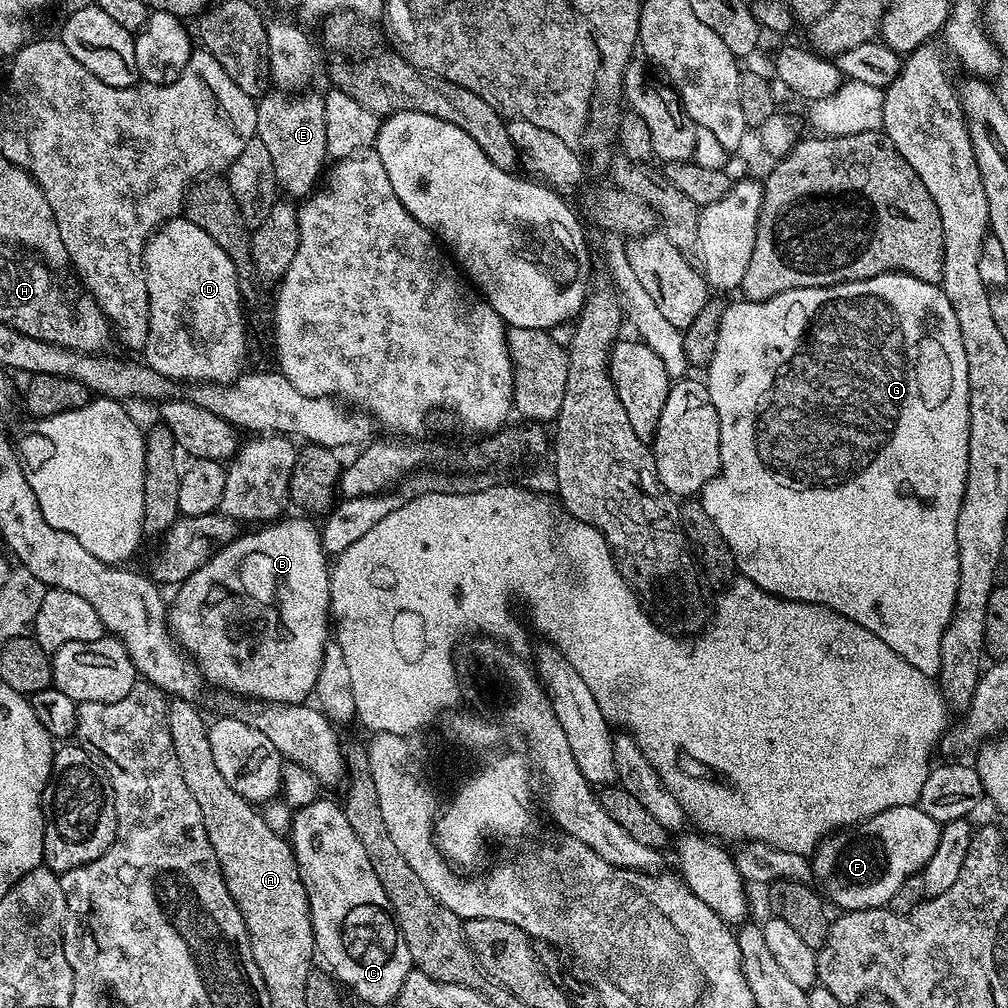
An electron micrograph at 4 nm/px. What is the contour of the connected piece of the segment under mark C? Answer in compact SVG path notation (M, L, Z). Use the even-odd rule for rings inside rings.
M318 798L305 808L296 808L293 813L290 843L300 877L306 886L319 959L329 964L327 967L331 975L358 999L368 1004L391 1005L402 990L402 982L406 982L409 972L413 971L412 959L396 925L386 890L382 890L382 882L378 882L378 874L374 874L370 858L366 858L366 849L362 847L362 842L358 842L350 822L346 822L343 807L337 801L335 804L332 800Z

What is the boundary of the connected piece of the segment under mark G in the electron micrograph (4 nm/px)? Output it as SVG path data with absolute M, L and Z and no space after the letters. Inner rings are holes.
M887 272L878 274L874 278L842 282L834 286L821 288L795 288L786 290L769 300L737 299L737 304L729 303L722 314L722 322L718 326L718 346L714 350L714 358L706 369L706 383L708 393L714 402L714 410L718 410L720 423L720 473L705 486L698 499L700 505L710 514L710 522L718 526L718 534L731 550L736 563L736 572L743 579L754 582L762 590L772 596L780 596L783 600L797 600L807 604L821 604L832 608L838 614L858 622L870 634L882 638L894 654L898 654L910 666L922 670L922 674L936 678L940 675L942 662L942 636L954 614L954 604L958 594L958 510L962 510L962 498L966 490L966 476L968 474L968 459L970 458L970 398L968 397L968 367L966 366L966 350L962 346L962 334L958 326L958 318L954 318L954 306L950 306L950 298L946 298L944 289L939 284L922 282L905 272Z

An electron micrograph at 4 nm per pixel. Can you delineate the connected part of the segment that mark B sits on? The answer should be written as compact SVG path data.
M281 519L279 522L269 523L267 526L248 530L248 533L237 535L225 548L218 550L206 566L194 570L190 578L175 589L176 597L170 600L170 627L172 635L181 648L195 660L204 674L204 679L209 685L226 692L235 692L237 696L251 698L256 702L270 704L301 704L309 699L316 691L318 670L322 666L324 647L330 643L330 613L332 599L330 598L330 560L324 551L324 544L320 540L320 528L312 525L308 520Z

